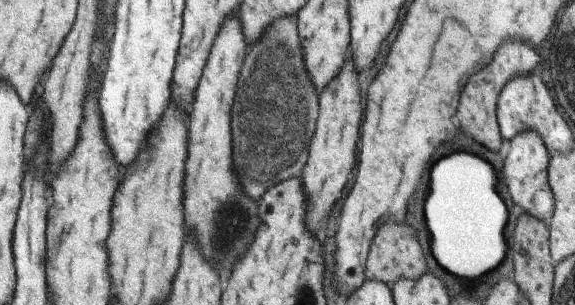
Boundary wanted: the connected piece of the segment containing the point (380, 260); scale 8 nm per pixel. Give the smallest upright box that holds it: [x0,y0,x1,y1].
[364,224,426,286]

